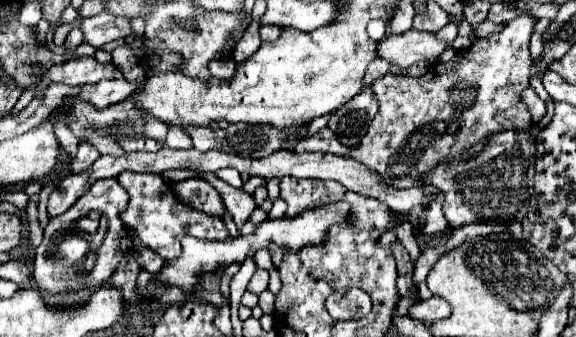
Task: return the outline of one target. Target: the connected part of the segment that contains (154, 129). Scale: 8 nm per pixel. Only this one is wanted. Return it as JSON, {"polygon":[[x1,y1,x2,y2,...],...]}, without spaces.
{"polygon":[[147,117,147,131,143,131,145,137,151,137,151,139,155,139,159,143,165,143,167,131,169,131,167,125,163,125,161,121,155,121,153,117]]}

